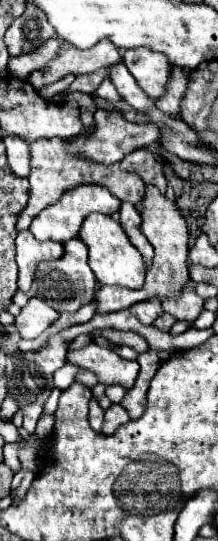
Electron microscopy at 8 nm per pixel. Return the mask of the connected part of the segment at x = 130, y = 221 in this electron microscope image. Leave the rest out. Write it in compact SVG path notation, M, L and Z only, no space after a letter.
M122 202L122 208L120 208L120 226L124 228L124 232L128 234L130 242L138 248L138 252L144 256L144 262L146 266L152 264L152 256L154 256L154 250L152 250L152 244L146 240L146 236L142 234L140 230L140 224L142 224L142 216L140 212L136 210L134 204L130 202Z

